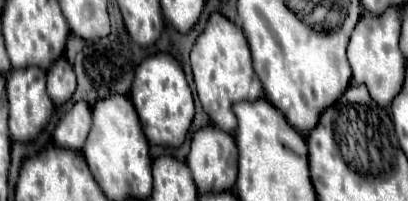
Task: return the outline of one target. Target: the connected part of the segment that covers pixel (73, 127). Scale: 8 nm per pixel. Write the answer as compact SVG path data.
M77 101L55 127L53 141L63 149L81 151L89 129L91 129L91 107L85 101Z

